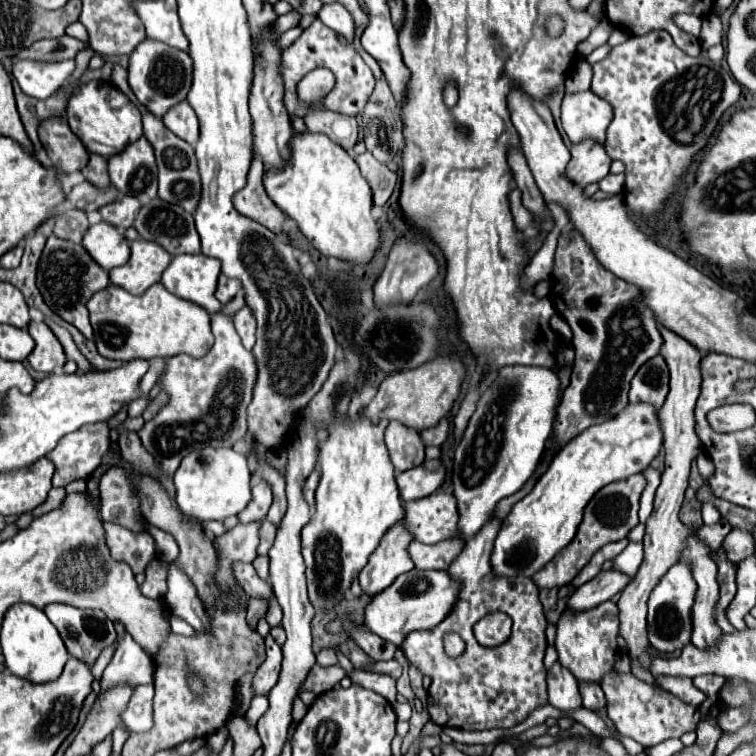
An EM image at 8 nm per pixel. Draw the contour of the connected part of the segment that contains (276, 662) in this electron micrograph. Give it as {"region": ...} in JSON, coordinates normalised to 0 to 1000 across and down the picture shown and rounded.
{"region":[[[357,843],[352,844],[352,874],[341,882],[336,901],[333,901],[333,914],[336,919],[352,919],[354,911],[368,901],[368,890],[370,890],[370,874],[373,874],[373,861],[368,856],[368,851]]]}

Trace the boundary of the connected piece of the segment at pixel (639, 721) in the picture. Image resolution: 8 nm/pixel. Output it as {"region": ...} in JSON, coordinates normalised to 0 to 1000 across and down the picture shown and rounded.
{"region":[[[807,888],[802,890],[802,896],[796,896],[794,909],[802,917],[804,948],[812,954],[815,964],[823,972],[844,980],[852,991],[889,975],[902,975],[910,967],[921,967],[921,959],[926,954],[926,940],[921,935],[905,933],[873,909],[860,909],[857,903],[841,898],[836,890]]]}

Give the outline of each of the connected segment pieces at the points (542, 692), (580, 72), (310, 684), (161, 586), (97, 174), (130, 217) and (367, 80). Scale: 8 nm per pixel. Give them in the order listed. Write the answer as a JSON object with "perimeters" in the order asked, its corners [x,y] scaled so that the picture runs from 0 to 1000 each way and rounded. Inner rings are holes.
{"perimeters":[[[[651,681],[648,689],[632,705],[627,705],[627,710],[622,710],[622,716],[616,716],[614,729],[595,745],[593,758],[608,769],[608,787],[606,787],[603,803],[593,811],[593,816],[585,824],[579,824],[577,829],[571,829],[569,835],[545,835],[532,851],[532,861],[534,861],[537,872],[558,893],[566,893],[571,898],[570,907],[565,914],[563,938],[569,943],[569,951],[582,962],[606,962],[606,964],[616,964],[616,967],[640,967],[640,964],[653,964],[653,962],[675,964],[675,962],[683,962],[685,956],[690,956],[709,935],[717,935],[725,930],[722,882],[717,877],[720,861],[722,861],[722,840],[720,840],[722,816],[720,816],[720,806],[712,795],[712,776],[698,763],[653,763],[653,755],[648,747],[648,731],[651,731],[651,721],[653,721],[659,702],[661,702],[661,687],[656,687]],[[651,808],[664,808],[672,816],[677,816],[677,821],[680,821],[677,840],[669,851],[664,851],[659,856],[638,856],[627,845],[624,827],[632,819],[638,819],[643,811],[651,811]],[[593,835],[603,835],[616,851],[614,866],[608,866],[603,872],[595,872],[585,856],[585,840]]],[[[770,78],[759,94],[759,99],[754,99],[746,110],[749,123],[765,123],[765,120],[775,120],[780,115],[780,104],[783,104],[783,94],[780,86]]],[[[415,880],[413,888],[407,890],[399,911],[410,911],[415,914],[418,919],[429,917],[429,914],[437,914],[444,903],[450,903],[450,898],[458,896],[458,888],[450,882],[450,880],[439,880],[439,882],[423,882],[423,880]]],[[[201,739],[193,750],[193,769],[185,774],[185,782],[196,792],[214,792],[220,784],[220,745],[214,739]]],[[[119,202],[119,213],[116,218],[108,224],[108,231],[124,242],[127,247],[140,247],[146,245],[146,237],[143,237],[143,221],[140,221],[140,210]]],[[[167,258],[148,266],[146,271],[138,271],[135,276],[130,276],[130,282],[135,284],[135,292],[151,298],[153,303],[169,303],[175,300],[183,276],[185,276],[185,266],[180,261]]],[[[418,25],[407,38],[402,38],[402,44],[373,70],[373,102],[376,102],[376,115],[378,115],[376,136],[378,136],[378,144],[384,147],[384,152],[405,155],[405,144],[413,144],[413,139],[399,139],[399,134],[394,134],[392,112],[415,89],[431,89],[444,102],[444,112],[426,131],[426,142],[452,149],[452,152],[466,152],[466,155],[476,152],[479,144],[484,142],[484,134],[489,131],[489,123],[495,120],[497,104],[495,104],[489,89],[479,81],[479,75],[463,60],[452,60],[447,54],[444,44],[439,38],[434,38],[423,25]]]]}

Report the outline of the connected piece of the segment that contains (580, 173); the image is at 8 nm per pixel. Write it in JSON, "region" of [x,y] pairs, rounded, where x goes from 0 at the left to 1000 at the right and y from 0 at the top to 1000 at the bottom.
{"region":[[[775,184],[767,192],[757,192],[754,202],[757,213],[749,221],[749,234],[754,234],[759,245],[775,247],[780,242],[791,242],[807,229],[810,210],[802,208],[796,192],[788,192],[786,187]]]}

